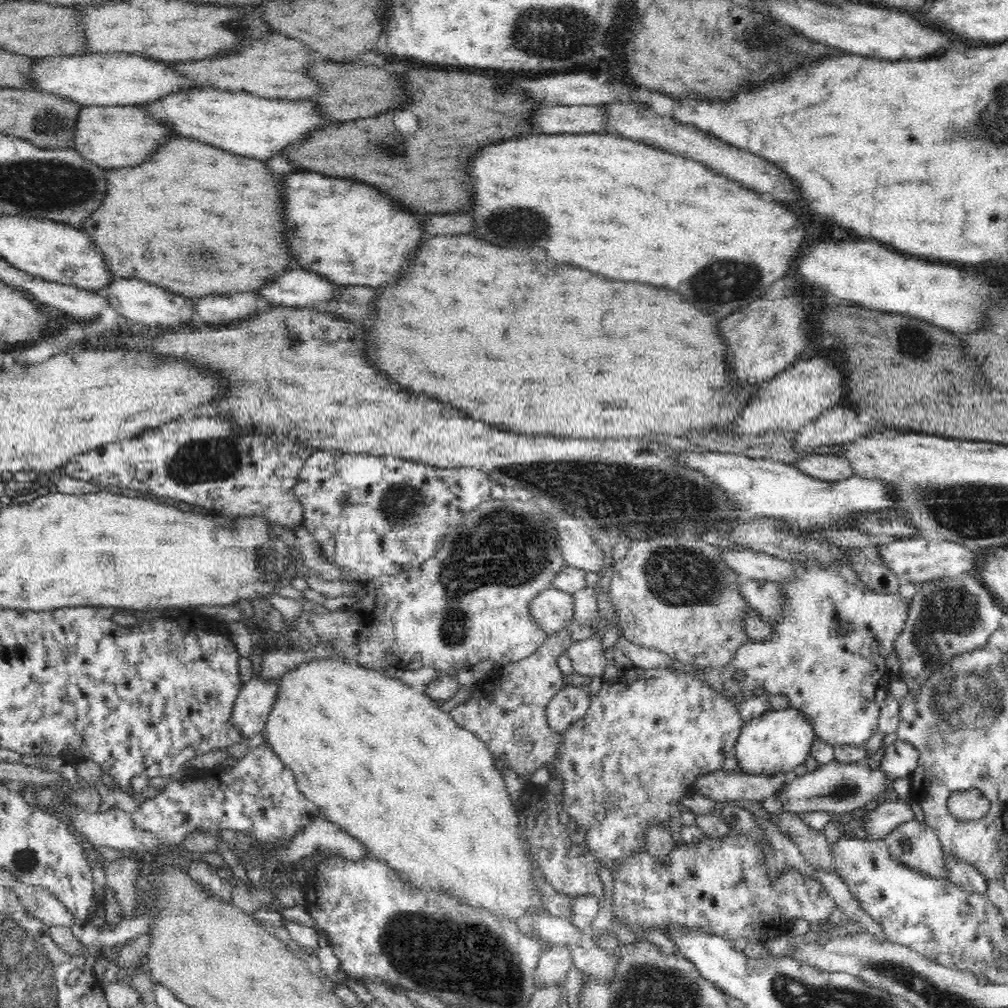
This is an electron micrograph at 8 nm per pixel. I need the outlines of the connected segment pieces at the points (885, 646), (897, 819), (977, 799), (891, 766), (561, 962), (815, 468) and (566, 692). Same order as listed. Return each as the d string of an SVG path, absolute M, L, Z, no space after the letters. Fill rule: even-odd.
M792 560L790 563L796 567L794 571L798 578L778 584L786 593L788 602L784 606L782 622L773 625L776 629L774 640L762 642L751 639L750 644L736 652L730 666L720 672L706 668L695 674L710 683L716 691L729 692L734 696L748 691L757 692L762 688L772 694L786 696L790 708L806 713L815 726L818 739L832 747L866 745L879 732L880 708L888 695L891 674L885 660L895 651L895 642L904 630L908 604L899 593L883 594L868 589L851 568L842 566L826 570L813 562ZM842 624L849 626L848 633L840 629ZM738 672L743 674L741 679L736 679Z
M900 800L894 803L877 804L864 815L866 831L868 831L870 840L880 840L880 838L888 836L900 824L919 818L920 812L915 803L904 804Z
M976 789L957 791L948 798L947 810L958 819L981 819L990 812L990 799Z
M896 740L886 744L875 761L882 767L889 778L905 778L911 776L920 764L920 752L916 746L906 740Z
M552 945L544 949L536 970L536 983L540 983L540 988L559 983L573 975L574 957L568 945Z
M810 454L794 464L814 477L828 481L844 480L854 476L854 463L842 455Z
M566 685L548 704L548 717L557 732L564 732L586 716L589 710L588 685Z

